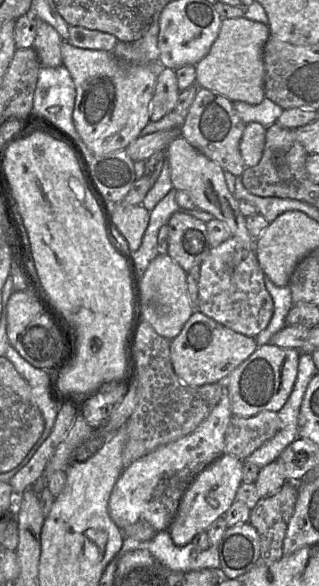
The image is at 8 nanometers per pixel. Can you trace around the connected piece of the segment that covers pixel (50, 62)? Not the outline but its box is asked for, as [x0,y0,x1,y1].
[33,18,63,67]

